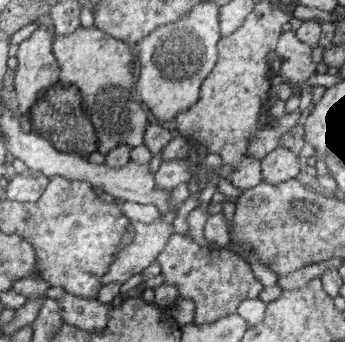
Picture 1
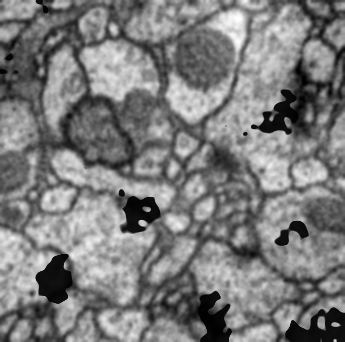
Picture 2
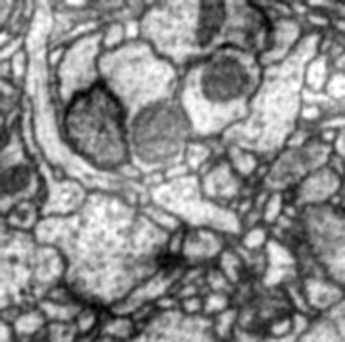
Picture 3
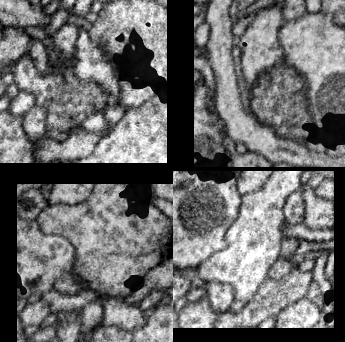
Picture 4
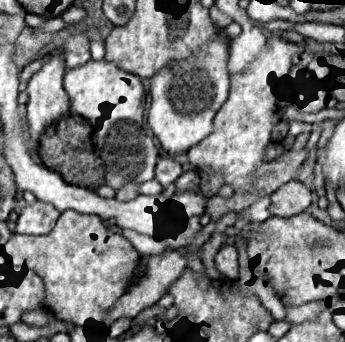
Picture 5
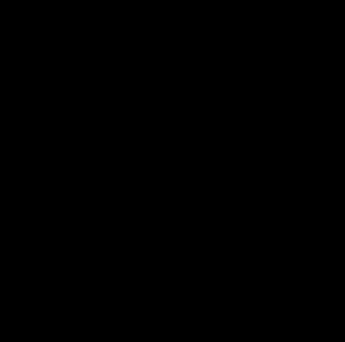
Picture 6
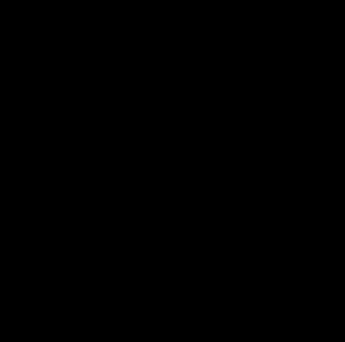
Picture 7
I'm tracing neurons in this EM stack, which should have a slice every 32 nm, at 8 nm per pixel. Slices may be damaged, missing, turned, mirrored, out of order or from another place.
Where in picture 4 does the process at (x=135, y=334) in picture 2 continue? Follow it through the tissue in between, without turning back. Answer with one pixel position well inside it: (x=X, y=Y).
(x=126, y=317)

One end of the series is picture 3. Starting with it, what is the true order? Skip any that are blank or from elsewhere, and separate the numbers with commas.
3, 4, 5, 1, 2

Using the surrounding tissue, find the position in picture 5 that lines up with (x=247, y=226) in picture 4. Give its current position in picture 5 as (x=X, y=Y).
(x=238, y=110)

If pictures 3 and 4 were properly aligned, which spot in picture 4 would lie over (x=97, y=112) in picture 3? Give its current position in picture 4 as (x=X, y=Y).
(x=280, y=84)

